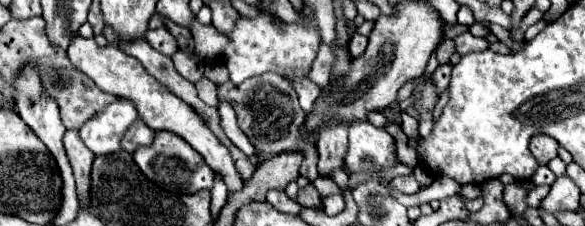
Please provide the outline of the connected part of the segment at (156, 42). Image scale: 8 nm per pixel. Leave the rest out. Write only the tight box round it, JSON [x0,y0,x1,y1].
[145,28,177,56]

